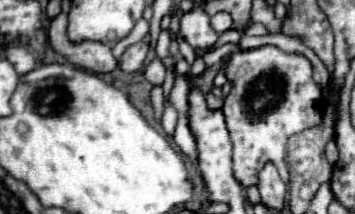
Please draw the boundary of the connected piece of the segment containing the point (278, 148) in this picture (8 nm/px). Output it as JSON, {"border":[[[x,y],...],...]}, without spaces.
{"border":[[[262,46],[234,52],[222,62],[222,74],[232,86],[222,112],[234,146],[234,176],[242,186],[250,186],[256,182],[258,170],[266,162],[272,162],[280,178],[288,182],[284,162],[286,142],[292,134],[316,126],[326,106],[322,90],[312,80],[310,62],[304,56],[286,54],[276,46]]]}

